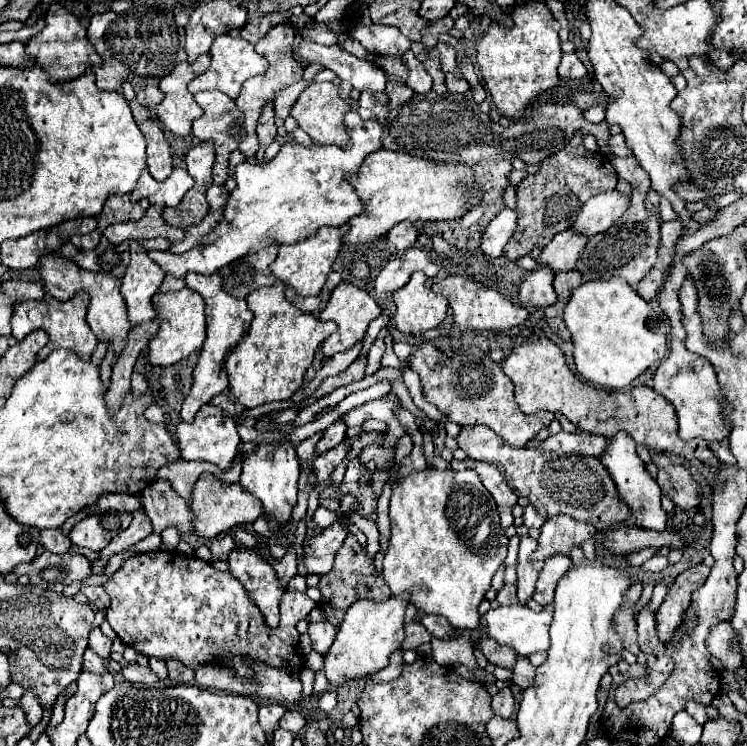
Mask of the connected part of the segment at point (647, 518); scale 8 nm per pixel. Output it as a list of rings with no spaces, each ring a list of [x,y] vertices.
[[[619,431],[617,435],[613,435],[607,443],[607,449],[605,453],[601,455],[601,463],[603,467],[607,469],[609,477],[613,479],[617,491],[619,491],[619,497],[631,507],[633,515],[637,515],[637,523],[641,523],[643,529],[653,529],[653,531],[665,531],[667,527],[667,513],[661,509],[661,489],[657,485],[655,479],[649,477],[647,469],[645,469],[645,463],[637,457],[635,453],[635,443],[633,439],[625,433],[625,431]]]

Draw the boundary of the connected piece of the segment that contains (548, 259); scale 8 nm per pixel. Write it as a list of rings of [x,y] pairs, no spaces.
[[[573,227],[565,229],[565,231],[557,233],[553,237],[553,241],[543,249],[543,253],[539,257],[539,263],[545,263],[545,265],[553,267],[555,273],[573,271],[581,251],[587,245],[587,241],[589,241],[589,237],[581,235]]]

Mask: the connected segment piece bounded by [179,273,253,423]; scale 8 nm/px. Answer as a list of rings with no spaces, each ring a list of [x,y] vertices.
[[[187,273],[185,275],[185,281],[187,281],[187,287],[197,291],[205,303],[207,303],[207,309],[205,309],[205,315],[207,315],[207,339],[201,347],[201,353],[199,353],[199,361],[195,365],[195,371],[193,371],[193,387],[189,391],[189,395],[185,397],[183,401],[183,407],[181,407],[181,419],[191,423],[195,419],[195,413],[199,407],[207,405],[215,395],[219,395],[221,391],[225,391],[229,387],[227,383],[227,373],[225,373],[225,359],[229,355],[229,351],[243,339],[243,335],[249,331],[251,327],[251,321],[253,321],[253,313],[249,311],[245,299],[237,299],[233,295],[229,295],[225,289],[223,289],[223,283],[221,283],[221,275],[219,273],[213,273],[213,275],[199,275],[199,273]]]

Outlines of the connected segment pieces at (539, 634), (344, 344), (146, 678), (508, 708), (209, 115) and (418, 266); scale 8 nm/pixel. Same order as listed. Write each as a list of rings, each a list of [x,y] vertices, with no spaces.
[[[523,605],[497,607],[485,613],[487,635],[497,645],[507,645],[519,655],[531,655],[549,649],[549,625],[553,619],[553,605],[541,613]]]
[[[351,281],[339,283],[339,285],[333,289],[327,307],[325,307],[325,309],[321,311],[321,315],[319,315],[319,319],[329,319],[329,321],[335,321],[335,323],[337,323],[337,331],[335,331],[333,335],[329,335],[329,337],[321,343],[323,355],[329,359],[329,357],[333,357],[335,353],[341,353],[341,351],[351,349],[357,341],[361,341],[361,339],[365,337],[369,323],[371,323],[373,319],[377,319],[381,313],[383,313],[381,305],[379,305],[373,297],[369,297],[363,289],[359,289],[355,283],[351,283]]]
[[[127,665],[121,669],[121,675],[125,681],[131,681],[131,683],[155,683],[159,677],[151,671],[149,665]]]
[[[511,687],[501,689],[497,695],[493,695],[493,703],[491,703],[493,711],[501,717],[511,717],[513,713],[513,695],[511,695]]]
[[[213,89],[213,91],[199,91],[199,93],[195,93],[193,97],[195,97],[197,105],[205,111],[205,113],[193,123],[193,135],[199,137],[199,139],[203,139],[203,141],[211,139],[211,141],[215,143],[215,155],[217,155],[217,159],[215,159],[215,165],[213,165],[213,183],[225,185],[225,181],[227,181],[227,167],[229,167],[227,157],[229,157],[231,151],[237,149],[237,145],[239,145],[241,139],[245,137],[245,127],[243,127],[241,113],[237,111],[235,101],[233,101],[231,97],[227,97],[225,93],[217,91],[217,89]]]
[[[409,247],[407,251],[395,255],[395,259],[387,261],[381,273],[375,279],[375,299],[387,307],[387,297],[391,297],[397,289],[401,289],[413,271],[423,271],[427,277],[437,277],[439,267],[433,263],[429,253],[421,247]]]

